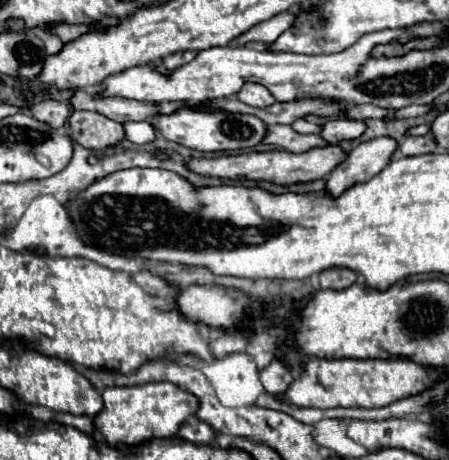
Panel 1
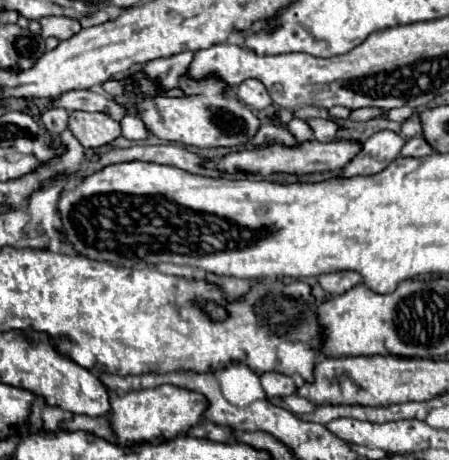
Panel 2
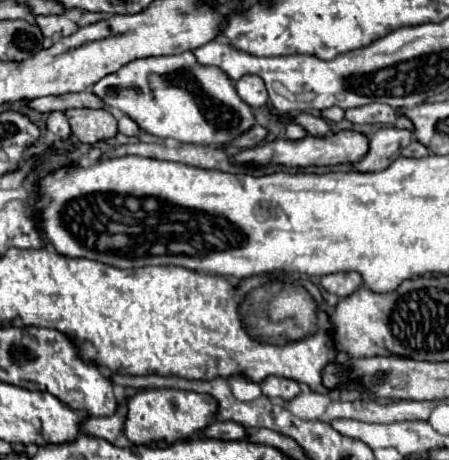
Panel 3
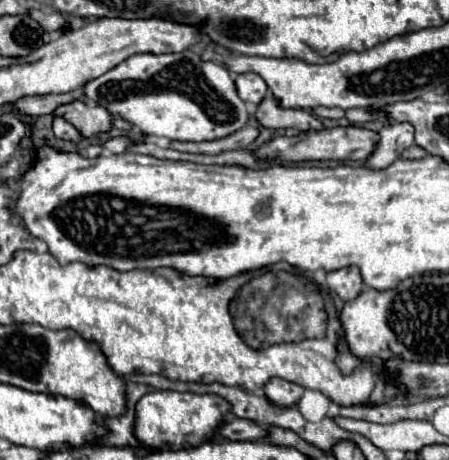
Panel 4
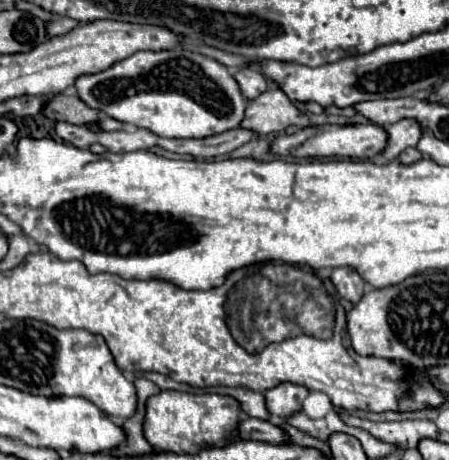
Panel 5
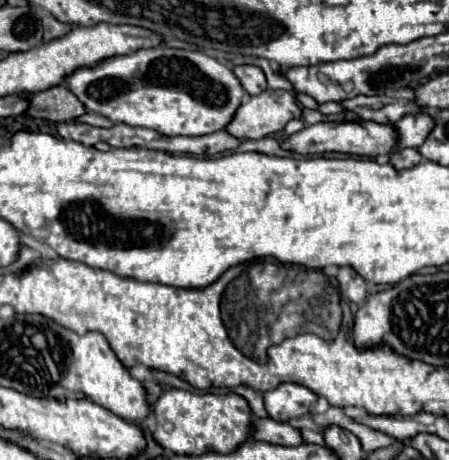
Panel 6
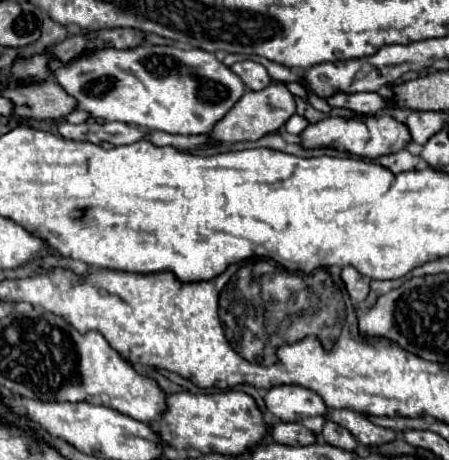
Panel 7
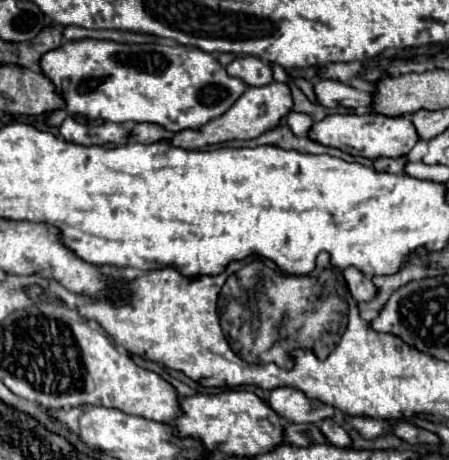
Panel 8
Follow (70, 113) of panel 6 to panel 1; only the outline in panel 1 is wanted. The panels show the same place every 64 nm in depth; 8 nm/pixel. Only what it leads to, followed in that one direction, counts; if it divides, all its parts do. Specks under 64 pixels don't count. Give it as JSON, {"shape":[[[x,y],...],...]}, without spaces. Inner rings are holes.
{"shape":[[[74,112],[70,116],[70,128],[76,142],[88,150],[104,150],[126,138],[124,126],[98,112]]]}

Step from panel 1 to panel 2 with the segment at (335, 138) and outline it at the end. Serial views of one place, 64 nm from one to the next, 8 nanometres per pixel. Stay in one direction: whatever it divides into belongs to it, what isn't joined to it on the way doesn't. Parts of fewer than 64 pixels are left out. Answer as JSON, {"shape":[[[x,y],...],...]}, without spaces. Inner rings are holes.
{"shape":[[[314,118],[314,120],[310,120],[308,124],[312,126],[314,136],[316,136],[318,142],[332,142],[332,140],[336,138],[338,130],[340,130],[338,122],[334,122],[334,120],[320,120],[320,118]]]}

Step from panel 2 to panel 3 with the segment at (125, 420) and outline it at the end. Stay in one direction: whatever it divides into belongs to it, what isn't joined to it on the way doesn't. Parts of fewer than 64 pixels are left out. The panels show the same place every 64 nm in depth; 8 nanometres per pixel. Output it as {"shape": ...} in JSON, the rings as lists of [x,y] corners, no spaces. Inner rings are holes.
{"shape":[[[156,388],[156,390],[140,390],[140,392],[136,392],[134,396],[128,398],[126,408],[128,408],[128,412],[126,412],[126,420],[124,420],[124,436],[126,436],[132,444],[152,444],[154,440],[156,440],[156,442],[164,442],[164,444],[172,444],[172,442],[176,442],[176,440],[180,440],[180,438],[190,438],[190,434],[200,432],[204,426],[208,426],[208,424],[214,420],[214,414],[216,414],[216,400],[214,400],[210,394],[198,394],[198,392],[174,390],[174,388]]]}

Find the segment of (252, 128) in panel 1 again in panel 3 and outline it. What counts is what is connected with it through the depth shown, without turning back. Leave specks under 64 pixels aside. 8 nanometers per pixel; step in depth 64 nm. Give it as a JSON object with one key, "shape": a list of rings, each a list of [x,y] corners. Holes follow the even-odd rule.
{"shape":[[[192,52],[158,56],[158,58],[140,58],[122,66],[118,72],[104,76],[100,82],[96,82],[94,94],[100,96],[108,108],[122,110],[132,120],[136,120],[144,132],[154,134],[158,138],[174,138],[178,142],[202,144],[202,146],[230,144],[232,140],[236,140],[240,134],[248,132],[248,128],[256,124],[254,114],[250,106],[240,100],[228,76],[204,76],[202,72],[204,68],[196,62]]]}

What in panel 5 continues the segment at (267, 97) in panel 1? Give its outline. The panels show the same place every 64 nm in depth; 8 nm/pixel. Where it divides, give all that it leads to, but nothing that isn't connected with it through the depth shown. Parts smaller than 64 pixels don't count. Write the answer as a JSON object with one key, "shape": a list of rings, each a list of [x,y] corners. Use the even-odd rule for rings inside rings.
{"shape":[[[250,66],[240,68],[234,78],[240,84],[240,90],[242,90],[242,94],[244,94],[246,100],[254,100],[256,96],[260,96],[260,92],[268,90],[266,78],[256,68],[250,68]]]}

